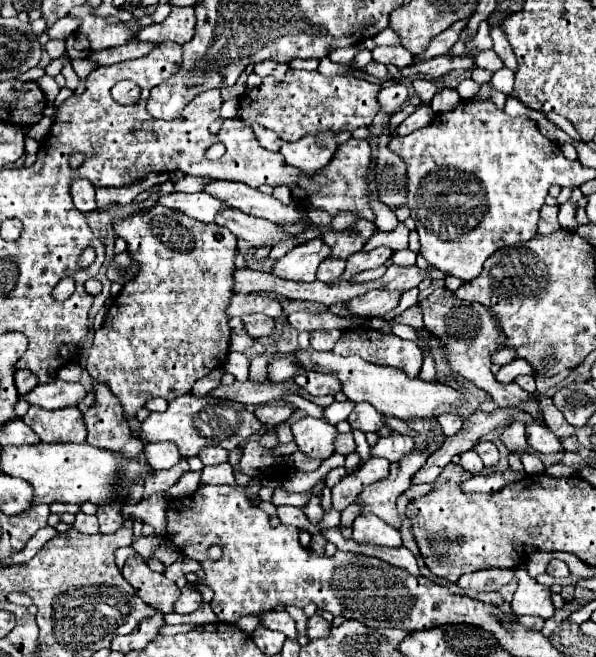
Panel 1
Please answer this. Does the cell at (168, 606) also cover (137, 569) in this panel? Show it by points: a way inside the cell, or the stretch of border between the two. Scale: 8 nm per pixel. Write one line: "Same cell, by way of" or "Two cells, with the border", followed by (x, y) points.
Same cell, by way of (148, 583)

